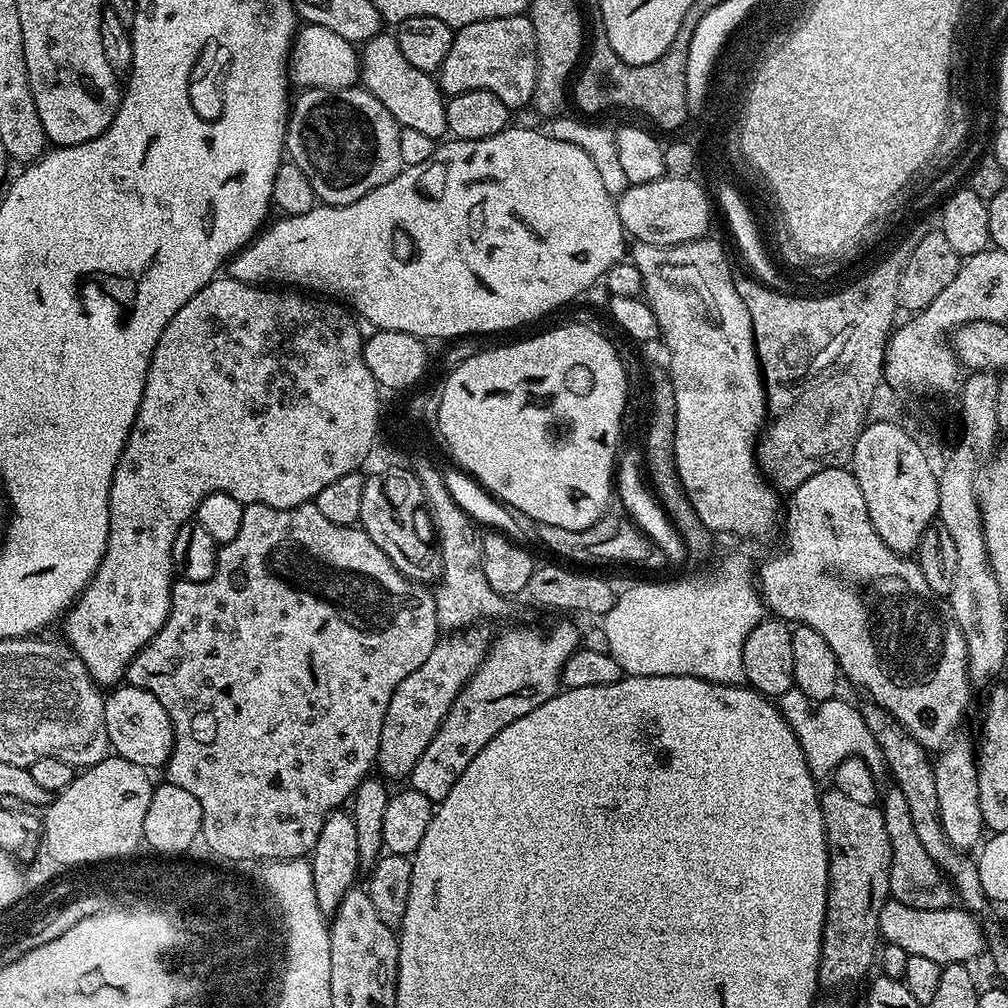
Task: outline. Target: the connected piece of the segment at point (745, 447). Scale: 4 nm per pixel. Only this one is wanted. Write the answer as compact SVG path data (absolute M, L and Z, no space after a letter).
M715 235L703 236L701 240L691 240L685 244L674 246L658 246L657 244L645 244L636 242L631 245L630 259L638 268L638 274L642 276L643 295L648 305L656 315L656 321L660 326L660 336L668 347L668 356L672 361L666 364L666 369L672 377L674 388L674 400L676 402L676 433L674 434L674 458L680 486L683 493L689 496L689 500L699 518L705 523L713 534L729 532L732 536L764 536L767 532L777 531L782 520L782 496L779 491L766 479L760 471L760 465L756 462L756 445L762 435L762 429L768 416L768 398L764 394L764 375L760 373L760 359L756 353L754 342L754 330L750 322L750 310L746 310L746 302L738 296L734 268L728 265L728 252L720 240L715 240Z

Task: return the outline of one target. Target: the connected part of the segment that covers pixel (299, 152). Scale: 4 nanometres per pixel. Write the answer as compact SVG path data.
M363 86L343 88L342 90L330 90L329 88L306 88L303 89L299 95L300 97L298 97L297 100L295 97L294 103L290 108L286 152L290 157L291 163L296 164L298 170L302 170L306 174L306 178L310 178L310 186L314 186L317 201L335 205L358 202L358 198L370 194L370 190L378 190L378 186L390 182L405 167L402 162L402 154L398 154L398 138L400 137L401 127L390 114L390 110L386 110L386 106L382 106L382 102L378 102L378 98L374 98L374 94L370 94L367 88Z

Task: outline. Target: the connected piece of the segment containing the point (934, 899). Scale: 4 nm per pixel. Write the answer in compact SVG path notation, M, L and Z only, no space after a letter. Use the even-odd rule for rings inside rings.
M889 790L888 793L885 791L882 796L882 811L886 822L886 834L890 838L892 847L888 887L891 899L902 902L906 906L914 906L918 910L938 910L949 907L954 900L954 889L944 871L926 854L921 842L918 842L906 799L902 798L902 794L898 791Z

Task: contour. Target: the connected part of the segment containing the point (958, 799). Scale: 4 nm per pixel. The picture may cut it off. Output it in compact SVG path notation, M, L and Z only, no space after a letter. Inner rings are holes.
M953 739L937 755L941 755L940 757L935 757L934 783L938 790L938 809L946 838L959 850L971 850L970 848L975 849L981 843L986 832L978 790L978 770L976 769L978 756L974 751L973 741L971 744L968 740L955 740Z

